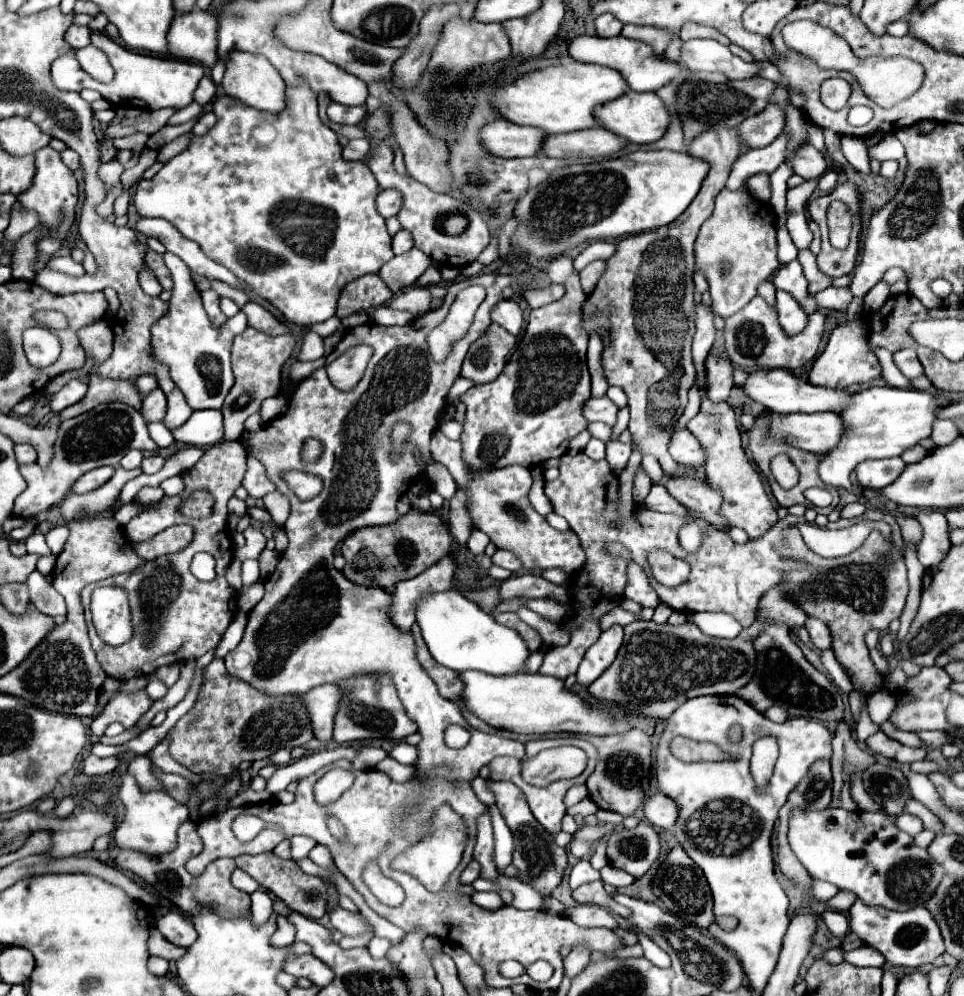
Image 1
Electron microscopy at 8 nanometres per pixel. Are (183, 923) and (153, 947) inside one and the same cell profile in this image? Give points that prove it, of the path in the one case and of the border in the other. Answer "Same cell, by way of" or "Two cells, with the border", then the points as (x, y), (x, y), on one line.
Two cells, with the border (154, 925), (166, 941), (173, 943), (176, 947), (183, 947), (187, 950)

